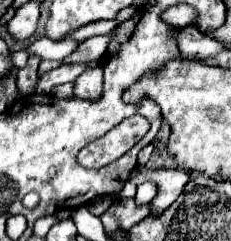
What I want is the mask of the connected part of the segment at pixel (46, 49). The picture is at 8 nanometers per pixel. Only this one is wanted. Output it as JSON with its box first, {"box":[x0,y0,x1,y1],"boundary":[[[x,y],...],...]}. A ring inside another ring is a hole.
{"box":[25,38,77,60],"boundary":[[[39,38],[35,42],[31,42],[25,52],[29,56],[39,56],[41,60],[63,60],[65,56],[69,56],[73,50],[77,48],[77,42],[67,38],[63,42],[55,42],[55,40],[49,40],[49,38]]]}

